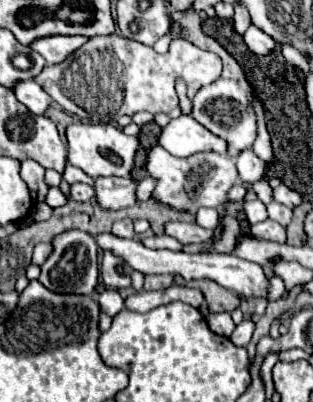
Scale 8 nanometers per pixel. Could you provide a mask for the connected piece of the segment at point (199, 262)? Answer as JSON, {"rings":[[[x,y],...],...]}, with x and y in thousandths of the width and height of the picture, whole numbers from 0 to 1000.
{"rings":[[[316,582],[304,597],[323,622],[355,622],[361,632],[399,642],[399,652],[425,672],[444,672],[450,682],[578,682],[591,697],[668,692],[706,706],[712,716],[751,726],[757,736],[789,736],[789,741],[796,736],[853,741],[853,726],[859,726],[859,692],[847,687],[840,667],[796,647],[770,647],[744,632],[700,632],[700,627],[597,632],[597,627],[553,627],[553,622],[482,622],[482,617],[463,617],[431,592],[406,597],[406,592],[374,592],[361,582]]]}

